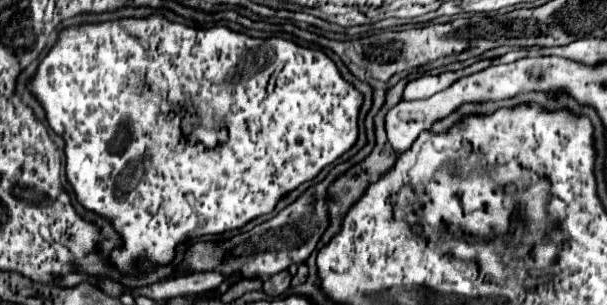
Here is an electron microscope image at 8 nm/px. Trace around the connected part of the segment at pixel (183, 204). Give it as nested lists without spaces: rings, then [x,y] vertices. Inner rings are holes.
[[[148,16],[142,20],[128,18],[120,22],[102,22],[96,26],[64,28],[60,32],[60,40],[54,44],[48,56],[40,62],[30,88],[36,94],[36,98],[42,102],[52,130],[62,134],[66,140],[66,150],[64,150],[66,174],[68,174],[68,182],[78,202],[84,208],[94,210],[100,216],[106,216],[108,220],[112,220],[116,230],[124,236],[124,250],[112,252],[112,262],[122,272],[132,272],[130,266],[140,256],[146,256],[150,262],[168,264],[174,256],[174,248],[178,242],[186,238],[194,238],[194,236],[222,234],[228,230],[236,230],[236,228],[242,228],[246,222],[266,212],[272,212],[276,202],[286,192],[298,188],[306,180],[312,180],[324,166],[332,164],[338,156],[342,156],[356,142],[358,108],[362,104],[362,94],[340,76],[336,64],[320,50],[302,48],[302,46],[296,46],[294,42],[284,42],[280,38],[268,38],[268,40],[250,38],[246,34],[232,32],[224,26],[216,26],[214,30],[190,30],[184,24],[168,22],[162,16]],[[266,90],[274,91],[274,94],[268,94]],[[191,104],[192,110],[182,114],[182,108],[189,108]],[[274,132],[278,132],[278,156],[274,156]]]

